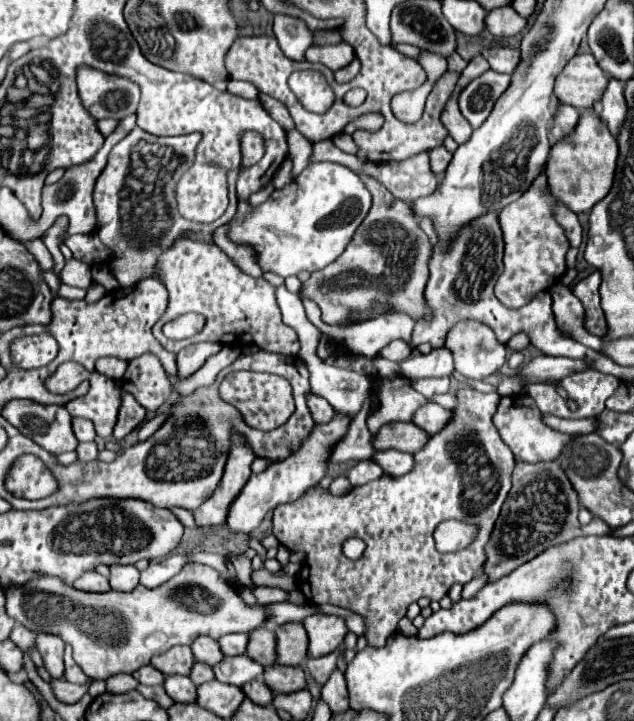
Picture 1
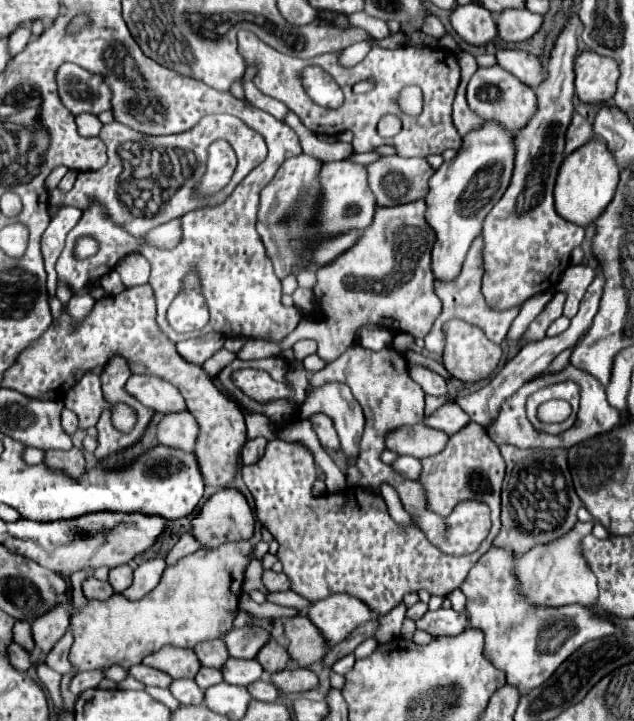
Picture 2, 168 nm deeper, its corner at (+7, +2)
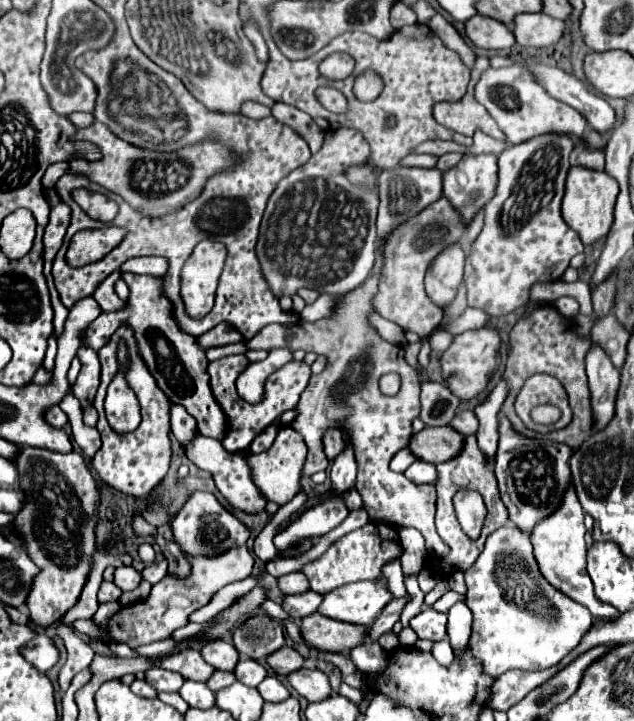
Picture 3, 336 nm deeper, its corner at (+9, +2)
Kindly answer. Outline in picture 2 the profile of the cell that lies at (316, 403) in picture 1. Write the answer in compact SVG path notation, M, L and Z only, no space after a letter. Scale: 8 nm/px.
M315 414L311 416L311 422L313 422L313 428L323 444L323 448L327 450L339 450L339 438L337 438L337 432L333 428L333 422L329 420L329 416L325 414Z

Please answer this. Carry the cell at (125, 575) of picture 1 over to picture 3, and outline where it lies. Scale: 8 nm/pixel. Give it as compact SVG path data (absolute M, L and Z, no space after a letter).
M121 566L121 568L115 570L115 584L121 590L133 590L133 588L137 588L139 580L141 580L141 574L133 566Z

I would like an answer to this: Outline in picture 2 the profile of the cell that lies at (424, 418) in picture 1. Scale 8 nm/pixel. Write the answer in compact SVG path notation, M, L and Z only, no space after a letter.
M443 404L437 412L433 412L429 418L425 418L423 422L431 428L437 428L437 430L443 430L447 432L449 436L453 432L459 432L461 428L465 428L465 424L469 424L469 414L465 414L459 404Z

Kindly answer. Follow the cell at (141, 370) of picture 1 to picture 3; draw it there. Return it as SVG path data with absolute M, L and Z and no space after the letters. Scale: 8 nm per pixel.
M171 402L171 412L169 414L171 414L171 432L181 444L185 444L185 440L195 436L195 430L197 430L195 418L181 404Z

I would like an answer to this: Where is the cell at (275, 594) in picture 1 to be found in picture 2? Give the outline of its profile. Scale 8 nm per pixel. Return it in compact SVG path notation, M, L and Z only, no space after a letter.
M287 590L287 592L271 592L267 596L267 600L273 602L273 604L279 604L279 606L295 608L299 614L305 614L307 608L311 606L309 600L305 600L303 596L297 596L297 592L293 592L293 590Z

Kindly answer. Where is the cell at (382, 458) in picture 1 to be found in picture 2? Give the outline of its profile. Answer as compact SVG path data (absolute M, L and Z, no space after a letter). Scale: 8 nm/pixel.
M399 456L399 458L395 460L393 468L395 468L401 476L405 476L405 478L409 478L409 480L417 480L417 476L421 474L421 462L419 462L417 458L409 458L409 456Z

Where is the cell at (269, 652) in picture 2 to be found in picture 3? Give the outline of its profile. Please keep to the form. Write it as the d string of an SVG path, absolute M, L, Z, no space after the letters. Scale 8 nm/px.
M283 646L279 650L275 650L273 654L267 656L267 664L279 674L279 676L287 676L289 672L297 670L303 666L303 658L297 650L289 648L289 646Z

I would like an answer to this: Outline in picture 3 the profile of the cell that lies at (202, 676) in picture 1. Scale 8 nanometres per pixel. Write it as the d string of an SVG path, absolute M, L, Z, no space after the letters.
M215 670L215 672L211 674L211 678L209 678L205 684L207 684L207 688L211 688L213 692L217 692L217 690L221 690L221 688L225 688L225 686L233 684L233 682L235 682L235 676L233 676L233 672Z

